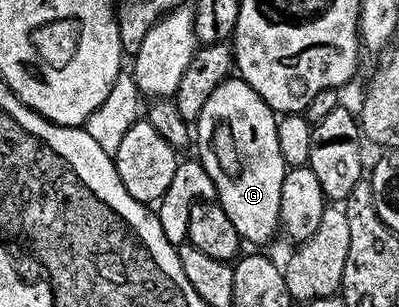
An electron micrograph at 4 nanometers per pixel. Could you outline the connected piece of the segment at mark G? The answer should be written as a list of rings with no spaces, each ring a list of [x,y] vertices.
[[[229,76],[214,92],[206,104],[202,104],[202,112],[194,123],[194,150],[198,153],[198,161],[210,176],[216,189],[215,201],[230,216],[234,228],[238,228],[241,239],[248,242],[268,242],[272,233],[277,233],[280,225],[280,201],[282,200],[282,184],[286,167],[282,148],[278,148],[277,115],[268,107],[266,100],[250,88],[239,76]]]

